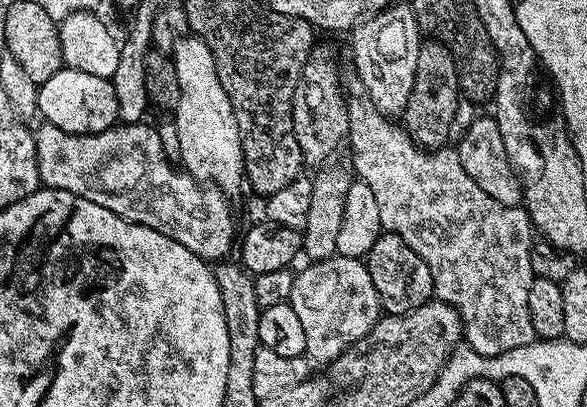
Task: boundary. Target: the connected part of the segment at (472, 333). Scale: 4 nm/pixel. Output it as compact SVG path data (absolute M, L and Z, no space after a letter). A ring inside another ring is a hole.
M386 116L368 118L368 120L356 118L354 122L349 122L346 144L348 148L352 147L353 165L351 164L351 167L354 169L355 175L359 181L370 186L375 201L378 202L383 231L398 234L398 238L402 238L402 242L406 242L406 246L410 246L410 250L414 250L414 254L421 256L426 262L426 266L430 266L432 291L435 299L446 302L450 306L454 306L454 310L458 310L460 320L464 324L462 336L467 347L473 348L478 354L493 356L494 354L506 354L506 350L515 350L518 346L526 346L531 340L537 339L534 325L530 323L530 306L528 305L530 282L534 279L530 266L534 229L532 219L528 217L528 209L523 206L502 206L502 202L494 202L494 198L490 198L490 194L486 194L486 190L482 190L482 186L478 186L478 182L474 182L474 178L470 178L470 174L466 174L466 170L462 170L460 154L455 147L445 146L439 150L418 148L416 143L409 138L407 130L395 119Z

